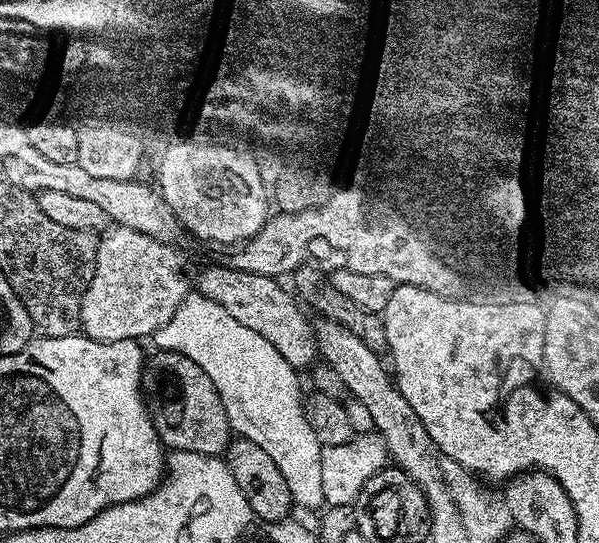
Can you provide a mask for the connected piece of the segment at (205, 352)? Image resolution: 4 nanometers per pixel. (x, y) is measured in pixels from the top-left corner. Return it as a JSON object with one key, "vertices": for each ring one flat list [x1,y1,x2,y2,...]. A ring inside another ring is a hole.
{"vertices":[[188,293,185,301,177,307,177,313,165,321,161,329,157,329,153,336,154,345,161,351,176,351,189,361,197,361,205,373,209,373,209,381,213,381,213,389,221,397,221,405,225,405,225,413,229,417,229,425,232,432,240,439,253,441,253,445,261,445,277,469,285,477,289,484,289,493,296,504,303,507,324,506,323,494,321,493,321,457,324,446,320,443,317,433,313,433,313,425,309,425,309,417,305,406,305,391,299,388,300,372,261,333,253,333,246,325,241,325,230,315,228,310,223,309,217,301,209,301,209,297,198,293]]}

